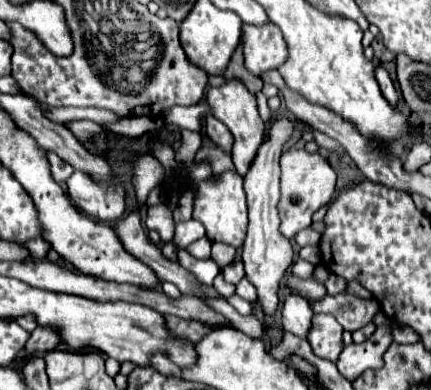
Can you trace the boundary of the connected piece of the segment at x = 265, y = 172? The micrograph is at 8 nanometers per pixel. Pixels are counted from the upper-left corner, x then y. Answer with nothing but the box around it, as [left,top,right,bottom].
[243,117,293,315]

